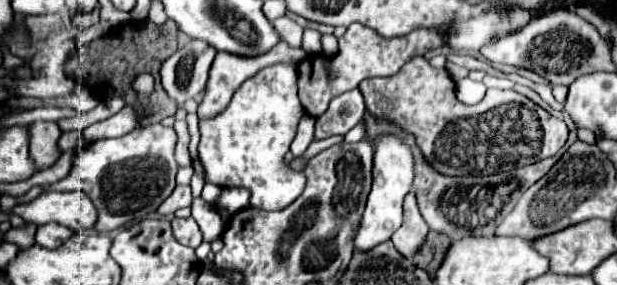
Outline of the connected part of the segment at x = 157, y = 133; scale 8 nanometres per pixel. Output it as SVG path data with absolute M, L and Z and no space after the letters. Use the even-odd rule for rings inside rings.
M162 123L137 127L116 139L100 139L78 149L78 157L70 173L46 191L84 191L96 205L100 217L96 231L108 233L122 227L124 223L144 219L154 213L160 203L176 187L176 161L174 161L176 131Z

